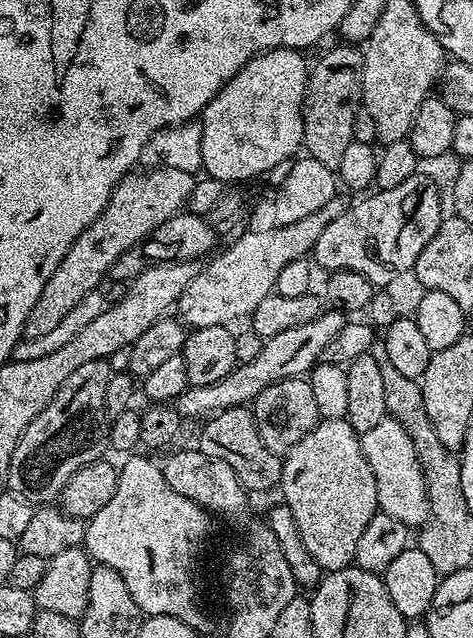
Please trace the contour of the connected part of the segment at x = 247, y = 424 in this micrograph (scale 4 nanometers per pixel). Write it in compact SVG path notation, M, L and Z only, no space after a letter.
M234 406L219 414L212 414L200 426L203 427L199 430L198 450L205 452L205 456L213 456L213 460L229 464L229 468L237 472L237 480L241 480L244 490L254 492L279 486L283 475L283 458L265 448L261 432L257 432L254 413L247 406Z

